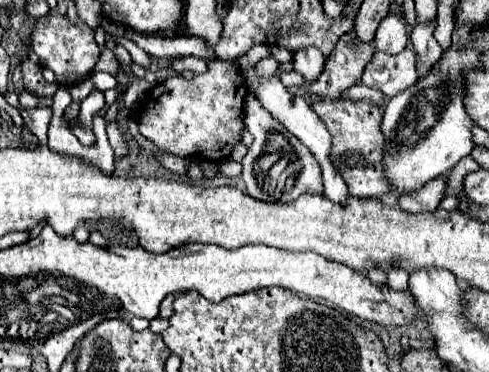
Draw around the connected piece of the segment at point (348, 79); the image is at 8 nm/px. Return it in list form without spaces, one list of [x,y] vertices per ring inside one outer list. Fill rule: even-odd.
[[[349,32],[349,34],[345,34],[345,36],[341,36],[339,38],[339,42],[337,42],[337,46],[333,48],[333,52],[331,52],[331,56],[327,58],[327,62],[325,62],[325,70],[321,72],[321,76],[315,80],[315,82],[303,82],[301,80],[301,76],[297,74],[297,72],[291,72],[291,76],[285,76],[285,72],[279,68],[279,78],[281,78],[281,82],[285,84],[285,86],[305,86],[309,92],[313,92],[313,94],[319,94],[319,96],[323,96],[323,98],[341,98],[341,94],[347,90],[347,88],[351,88],[351,86],[355,86],[357,82],[359,82],[359,78],[361,78],[361,74],[363,74],[363,70],[365,70],[365,66],[367,66],[367,62],[371,60],[371,56],[373,56],[373,52],[375,52],[375,46],[373,46],[373,42],[359,42],[357,40],[357,36],[355,36],[355,32]]]

